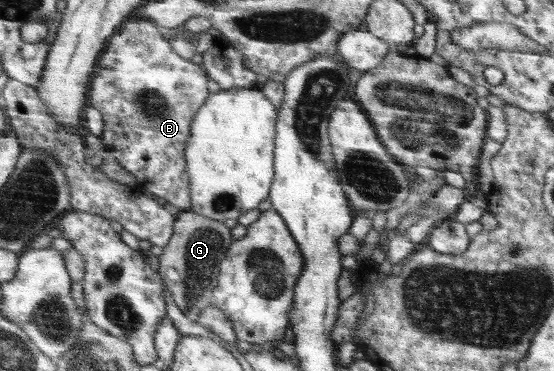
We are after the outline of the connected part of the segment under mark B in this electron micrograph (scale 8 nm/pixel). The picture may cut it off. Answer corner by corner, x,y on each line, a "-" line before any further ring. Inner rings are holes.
131,19
111,37
93,73
88,101
99,110
105,125
100,138
104,151
109,151
122,167
132,173
138,187
144,186
162,203
169,202
180,211
190,209
192,199
187,173
186,146
190,139
191,121
210,97
207,93
207,75
201,65
176,55
170,43
151,21

